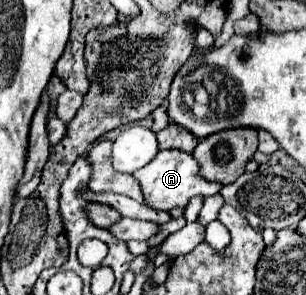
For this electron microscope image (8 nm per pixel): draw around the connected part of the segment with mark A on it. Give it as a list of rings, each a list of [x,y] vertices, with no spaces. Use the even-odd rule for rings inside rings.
[[[162,149],[146,167],[134,171],[134,177],[142,183],[142,191],[146,197],[146,205],[162,211],[170,211],[172,207],[184,207],[194,195],[216,195],[222,189],[222,183],[210,183],[200,175],[200,163],[192,153],[180,149]]]

